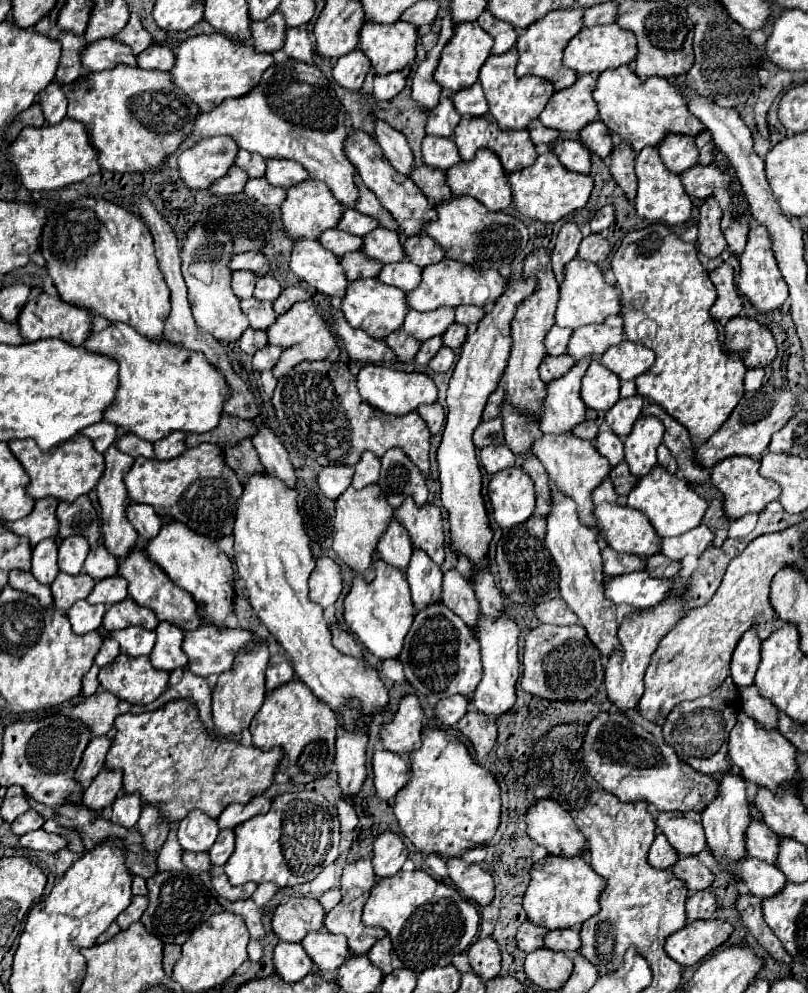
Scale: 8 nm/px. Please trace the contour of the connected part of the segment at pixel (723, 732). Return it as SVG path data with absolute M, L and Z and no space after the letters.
M727 677L721 687L711 691L705 697L699 697L695 701L683 701L677 705L665 725L663 725L663 737L665 743L675 749L675 753L691 765L695 771L705 773L705 775L717 775L729 769L727 761L727 737L729 729L735 725L735 713L739 709L739 697L737 697L737 685Z

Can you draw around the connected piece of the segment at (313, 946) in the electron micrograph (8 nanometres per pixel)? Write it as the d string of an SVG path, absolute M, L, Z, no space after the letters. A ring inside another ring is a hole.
M311 931L311 933L305 935L301 945L319 969L335 971L349 957L347 941L341 935Z

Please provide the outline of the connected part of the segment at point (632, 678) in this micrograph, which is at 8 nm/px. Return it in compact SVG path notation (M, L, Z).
M675 575L675 577L671 577L671 583L673 583L673 589L659 605L655 605L651 609L643 609L643 611L633 611L633 613L625 615L625 619L619 625L617 637L619 637L621 649L613 651L607 661L605 687L607 687L609 701L615 703L621 711L633 709L637 705L637 701L643 693L643 673L649 665L649 657L657 649L661 637L667 635L675 627L675 623L685 615L685 603L691 595L689 581L685 581L681 575Z

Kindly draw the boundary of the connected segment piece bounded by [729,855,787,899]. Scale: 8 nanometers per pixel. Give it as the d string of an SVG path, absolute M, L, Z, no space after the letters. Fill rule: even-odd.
M745 855L741 861L729 863L731 871L741 879L743 887L755 897L771 897L773 893L779 893L783 885L787 883L785 875L771 863L759 861L755 857Z

